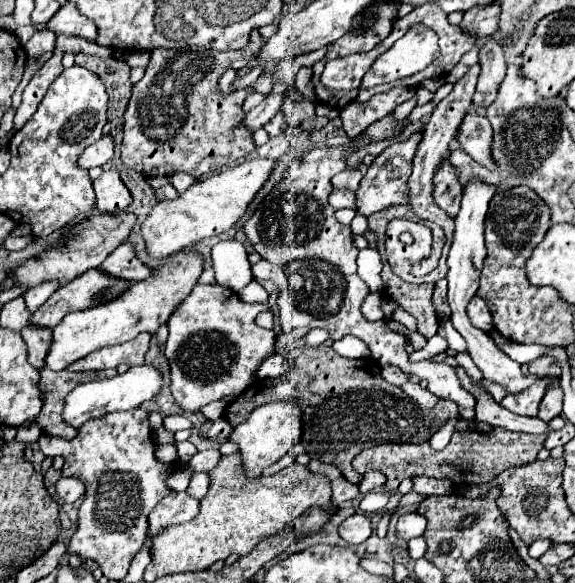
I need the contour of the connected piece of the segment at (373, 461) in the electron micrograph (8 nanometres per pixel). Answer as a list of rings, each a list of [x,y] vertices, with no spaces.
[[[493,427],[491,433],[481,433],[481,431],[455,431],[449,445],[443,451],[435,451],[429,441],[417,443],[417,445],[409,445],[409,443],[383,443],[383,445],[375,445],[369,449],[363,449],[355,459],[353,459],[353,469],[357,469],[361,475],[367,471],[381,471],[387,481],[385,481],[385,491],[393,491],[399,487],[399,483],[407,477],[415,477],[415,475],[425,475],[425,477],[435,477],[435,479],[451,479],[453,483],[463,483],[467,487],[479,485],[479,483],[489,483],[497,473],[505,471],[507,467],[513,465],[523,465],[523,463],[531,463],[537,459],[537,453],[543,449],[545,443],[545,435],[529,435],[529,433],[513,433],[501,427]]]

